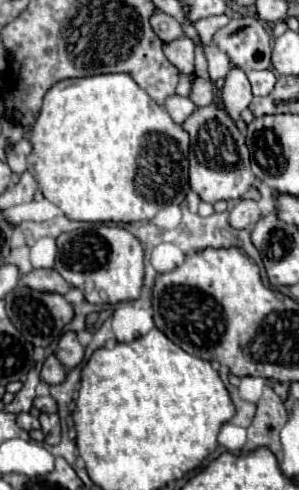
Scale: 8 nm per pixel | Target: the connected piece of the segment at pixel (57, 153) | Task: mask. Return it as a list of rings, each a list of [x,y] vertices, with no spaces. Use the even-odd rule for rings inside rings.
[[[114,73],[114,75],[94,75],[94,77],[84,77],[84,79],[64,79],[58,81],[44,97],[44,105],[40,109],[40,115],[32,127],[30,135],[32,143],[32,153],[28,155],[28,163],[34,167],[36,181],[40,185],[40,191],[44,197],[58,205],[68,219],[74,221],[116,221],[116,223],[134,223],[134,221],[150,221],[154,215],[166,207],[166,205],[180,205],[186,199],[186,193],[190,189],[188,185],[188,135],[186,131],[176,125],[168,111],[160,105],[156,105],[150,95],[146,95],[144,89],[136,85],[136,81],[126,75],[126,73]]]

